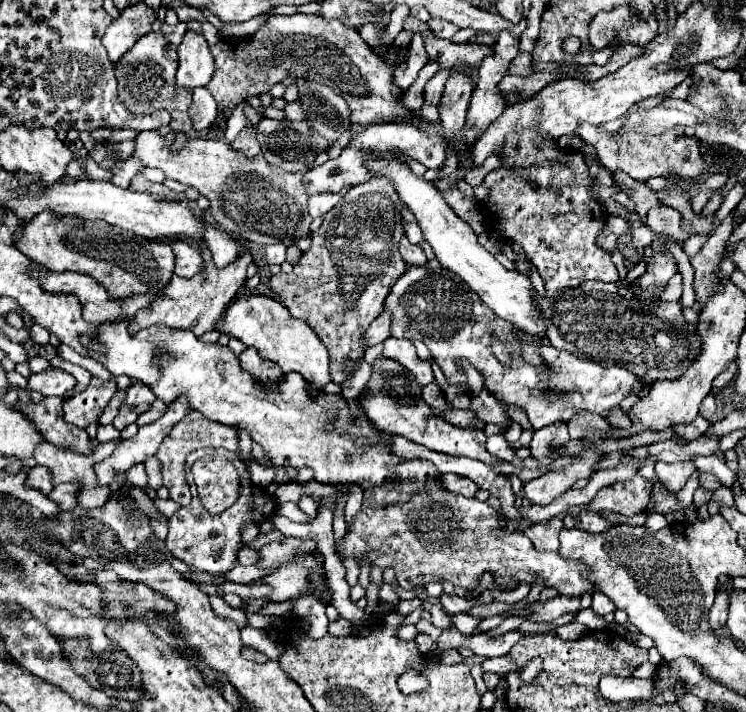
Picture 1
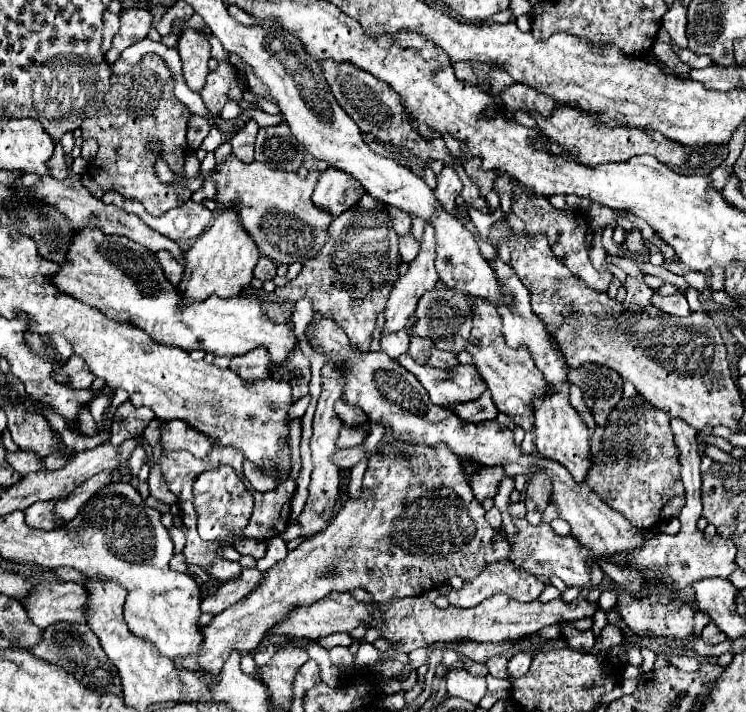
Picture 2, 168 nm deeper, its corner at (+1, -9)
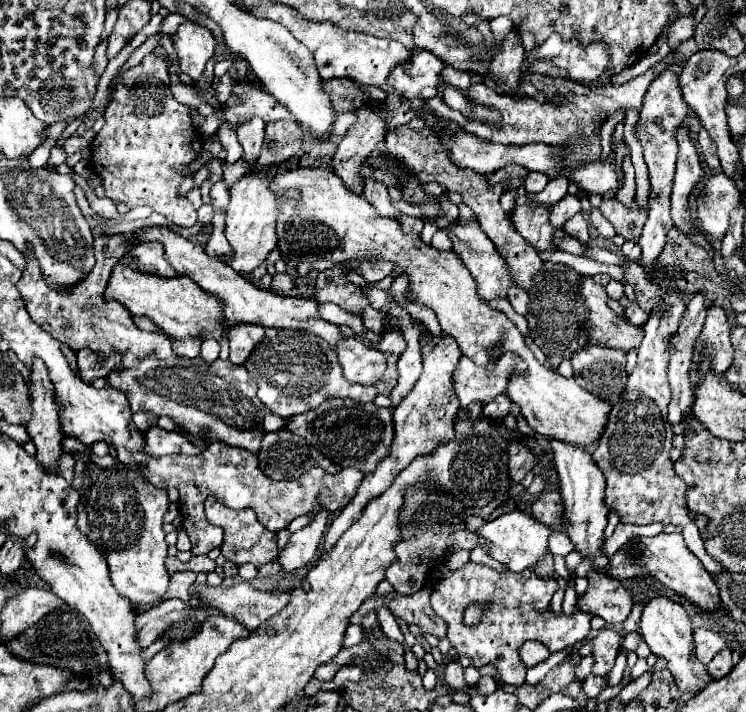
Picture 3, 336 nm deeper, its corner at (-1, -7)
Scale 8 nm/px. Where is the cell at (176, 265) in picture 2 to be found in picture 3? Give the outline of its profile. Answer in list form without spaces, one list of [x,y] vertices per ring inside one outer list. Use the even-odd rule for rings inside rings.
[[[148,242],[148,244],[140,244],[140,246],[132,248],[124,256],[124,262],[132,264],[134,258],[136,258],[136,270],[140,270],[140,272],[156,274],[156,276],[166,276],[166,278],[178,276],[174,272],[174,268],[168,264],[168,260],[164,256],[164,248],[162,248],[160,242]]]

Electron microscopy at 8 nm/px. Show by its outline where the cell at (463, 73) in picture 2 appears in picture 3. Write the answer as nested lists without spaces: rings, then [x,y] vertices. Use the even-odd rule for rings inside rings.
[[[452,66],[444,68],[442,78],[446,78],[446,82],[456,86],[456,88],[468,88],[470,86],[470,74],[468,72],[460,72],[460,70],[452,68]]]

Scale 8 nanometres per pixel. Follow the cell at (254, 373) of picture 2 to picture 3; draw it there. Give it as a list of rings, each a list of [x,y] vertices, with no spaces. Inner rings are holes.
[[[236,324],[228,330],[230,336],[230,362],[242,366],[248,352],[252,352],[254,344],[262,340],[264,328],[258,324]]]

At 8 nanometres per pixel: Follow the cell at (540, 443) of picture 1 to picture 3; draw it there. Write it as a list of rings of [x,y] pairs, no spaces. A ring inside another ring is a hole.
[[[554,490],[540,492],[530,506],[530,514],[536,520],[548,524],[552,530],[560,530],[562,528],[562,500],[560,500],[560,494],[554,492]]]

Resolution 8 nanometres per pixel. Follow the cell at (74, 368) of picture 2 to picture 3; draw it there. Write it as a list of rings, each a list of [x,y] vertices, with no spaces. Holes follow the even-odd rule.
[[[90,348],[78,350],[78,368],[80,368],[80,378],[90,384],[94,378],[106,378],[114,368],[121,365],[122,354],[113,352],[107,358],[102,358],[98,352]]]

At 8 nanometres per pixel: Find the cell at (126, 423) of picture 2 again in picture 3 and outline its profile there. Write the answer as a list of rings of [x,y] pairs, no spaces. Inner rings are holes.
[[[144,412],[144,414],[136,414],[134,416],[134,424],[138,430],[148,430],[150,426],[156,424],[156,416],[152,416],[152,412]]]

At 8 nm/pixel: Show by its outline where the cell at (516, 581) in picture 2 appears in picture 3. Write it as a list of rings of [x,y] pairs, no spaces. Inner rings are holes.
[[[462,566],[462,568],[458,568],[458,570],[454,570],[454,572],[448,572],[444,578],[440,578],[438,580],[438,584],[434,586],[434,590],[432,590],[432,594],[430,594],[430,602],[432,602],[432,608],[434,608],[434,612],[444,620],[444,622],[448,625],[448,631],[446,637],[450,640],[450,644],[452,644],[452,648],[456,650],[456,654],[458,656],[468,656],[470,660],[472,660],[472,666],[474,668],[482,668],[482,666],[486,666],[486,664],[492,664],[492,666],[496,666],[498,670],[500,670],[500,674],[502,674],[502,680],[506,682],[506,684],[510,684],[510,686],[514,686],[514,688],[518,688],[520,684],[524,684],[524,678],[526,678],[526,666],[520,662],[520,658],[518,658],[518,648],[524,644],[524,642],[528,642],[528,640],[538,640],[538,642],[542,642],[550,652],[560,652],[560,650],[564,650],[564,648],[568,648],[568,646],[572,646],[572,644],[576,644],[576,642],[582,642],[582,640],[586,640],[588,638],[588,634],[590,634],[590,620],[592,620],[592,616],[594,614],[590,614],[590,612],[580,612],[578,608],[576,608],[576,614],[570,614],[570,616],[566,616],[566,614],[561,613],[557,616],[550,608],[550,600],[552,600],[552,596],[554,596],[554,592],[558,590],[558,582],[554,580],[554,578],[550,578],[550,576],[538,576],[536,572],[534,572],[534,568],[526,568],[524,572],[504,572],[504,574],[500,574],[500,572],[496,572],[496,570],[492,570],[490,566]],[[470,604],[486,604],[484,608],[482,608],[482,618],[480,618],[480,622],[476,624],[476,626],[470,628],[466,626],[462,620],[464,620],[464,611]]]

